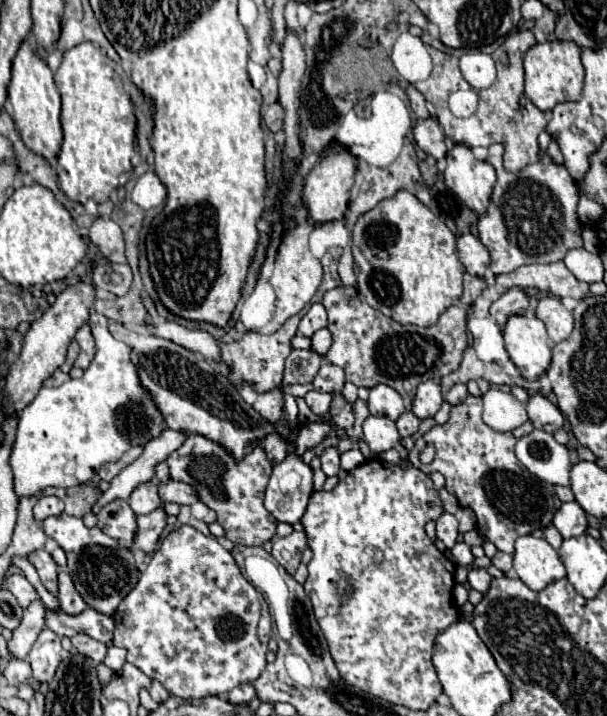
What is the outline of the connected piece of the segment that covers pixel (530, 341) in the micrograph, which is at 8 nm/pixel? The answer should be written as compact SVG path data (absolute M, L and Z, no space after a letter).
M536 316L508 318L504 340L510 360L516 364L526 380L536 380L544 372L548 372L552 362L552 350L542 320L538 320Z

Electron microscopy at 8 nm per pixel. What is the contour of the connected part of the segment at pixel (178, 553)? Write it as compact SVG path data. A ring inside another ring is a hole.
M180 526L162 540L136 588L120 602L114 620L114 646L126 648L126 662L184 700L218 696L244 682L252 684L266 668L272 618L264 596L242 576L234 556L214 536L204 536L192 526Z

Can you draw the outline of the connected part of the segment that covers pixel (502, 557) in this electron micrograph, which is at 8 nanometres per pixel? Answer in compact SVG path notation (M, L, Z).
M496 552L496 556L492 558L492 564L506 574L506 572L512 570L512 556L506 554L506 552Z

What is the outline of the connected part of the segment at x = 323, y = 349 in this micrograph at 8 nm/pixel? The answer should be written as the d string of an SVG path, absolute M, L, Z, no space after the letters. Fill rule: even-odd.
M326 328L316 330L316 332L312 334L312 346L310 346L310 350L314 350L318 356L324 358L330 346L332 346L332 334L330 334Z

